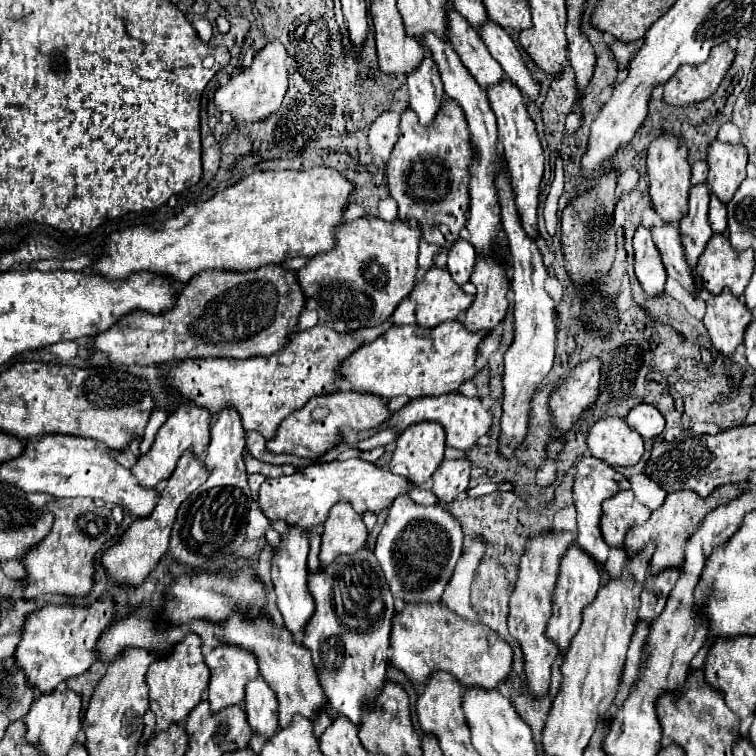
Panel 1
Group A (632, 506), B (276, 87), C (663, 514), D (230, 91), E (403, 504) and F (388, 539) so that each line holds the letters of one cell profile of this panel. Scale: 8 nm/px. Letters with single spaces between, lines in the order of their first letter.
A
B D
C
E F

